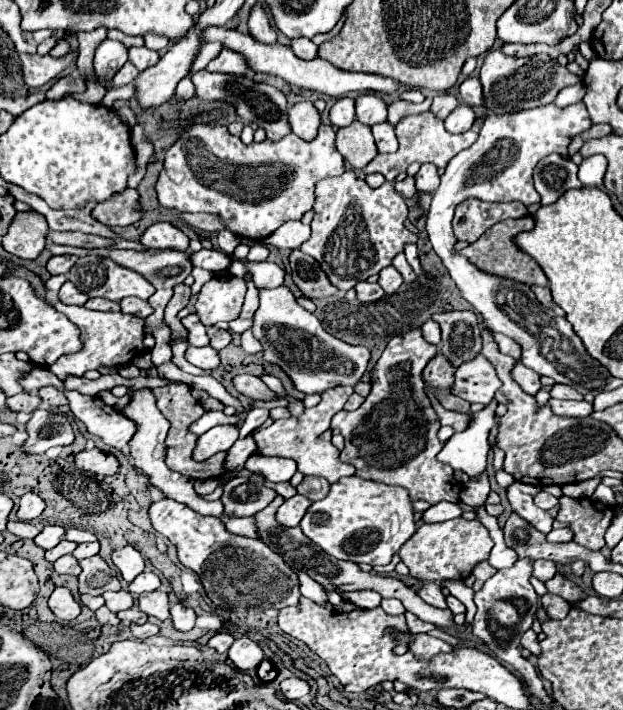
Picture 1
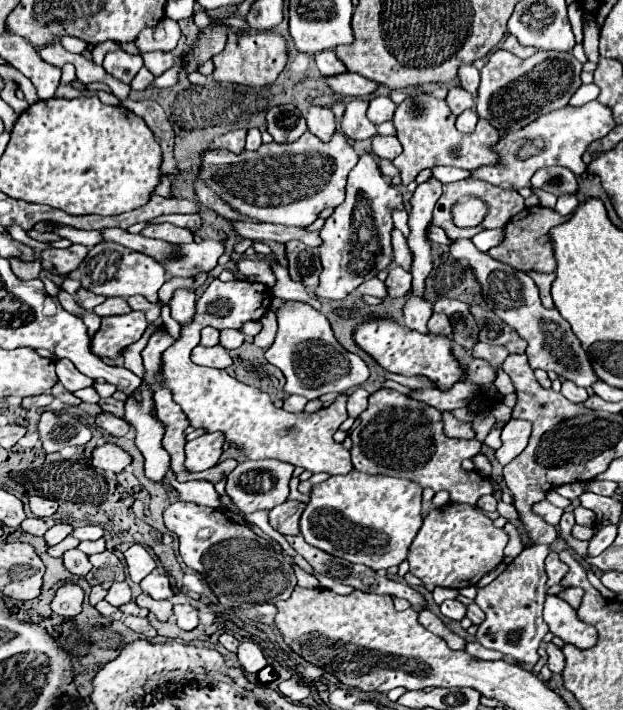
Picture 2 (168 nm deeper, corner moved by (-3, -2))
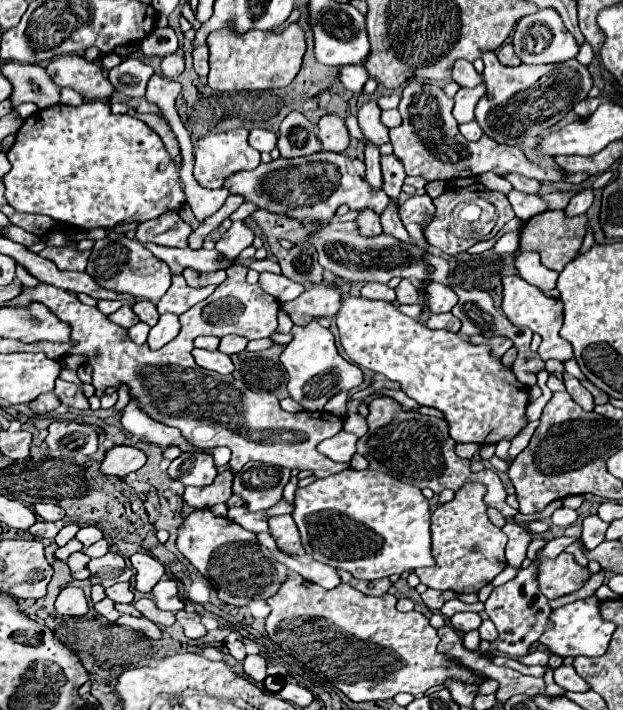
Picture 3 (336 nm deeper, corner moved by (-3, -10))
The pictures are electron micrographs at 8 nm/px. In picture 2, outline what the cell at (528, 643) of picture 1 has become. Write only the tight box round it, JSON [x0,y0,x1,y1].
[547,644,565,674]

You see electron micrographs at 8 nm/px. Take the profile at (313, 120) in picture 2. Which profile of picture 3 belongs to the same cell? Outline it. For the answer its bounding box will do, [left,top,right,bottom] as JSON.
[317,114,349,152]

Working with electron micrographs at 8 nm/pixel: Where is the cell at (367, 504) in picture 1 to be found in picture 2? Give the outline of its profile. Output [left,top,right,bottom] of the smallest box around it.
[299,470,423,570]

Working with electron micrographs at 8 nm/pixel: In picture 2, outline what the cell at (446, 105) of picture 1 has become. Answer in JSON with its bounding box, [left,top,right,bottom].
[447,86,475,116]

